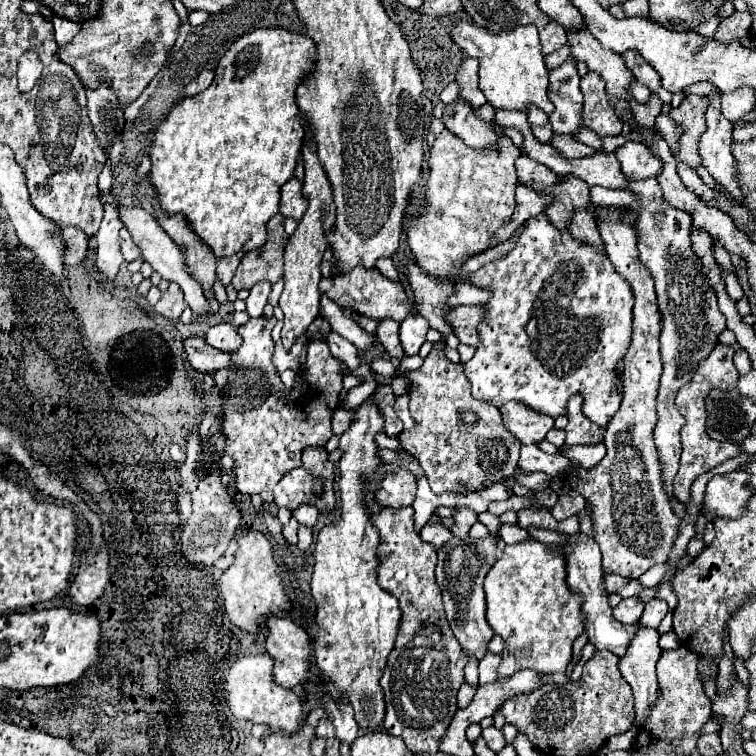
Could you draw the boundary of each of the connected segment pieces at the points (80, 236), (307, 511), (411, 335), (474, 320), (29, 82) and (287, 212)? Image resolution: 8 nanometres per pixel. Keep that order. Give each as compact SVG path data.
M66 226L66 228L58 230L58 236L64 242L64 264L66 266L80 264L86 258L86 252L88 252L88 238L86 238L86 234L80 232L80 228Z
M302 504L298 510L294 510L294 518L308 526L308 528L314 528L316 526L316 520L318 520L318 510L314 506L308 506L308 504Z
M406 316L400 324L400 344L404 356L414 356L420 352L422 344L426 342L426 332L430 330L428 320L422 316Z
M458 306L446 314L446 322L452 326L460 344L474 346L474 348L478 346L476 328L482 322L482 308L480 306Z
M33 51L24 53L18 60L18 90L30 92L36 80L40 78L40 60Z
M290 178L282 186L280 194L280 214L282 216L292 216L294 220L302 218L306 212L308 200L302 196L302 182L298 178Z

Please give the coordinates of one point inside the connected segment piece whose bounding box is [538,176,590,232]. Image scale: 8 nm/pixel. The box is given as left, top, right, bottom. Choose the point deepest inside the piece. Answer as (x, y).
(569, 193)

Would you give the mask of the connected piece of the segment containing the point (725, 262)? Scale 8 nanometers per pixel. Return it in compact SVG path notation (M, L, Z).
M713 240L713 242L714 258L719 267L729 272L735 272L729 253L727 253L727 251L723 248L721 244L718 244L718 242L716 242L715 240Z

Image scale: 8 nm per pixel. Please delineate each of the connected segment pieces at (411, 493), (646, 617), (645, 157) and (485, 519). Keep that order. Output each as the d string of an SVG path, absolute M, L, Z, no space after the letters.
M410 470L386 472L384 480L374 490L374 500L380 506L402 508L410 506L416 496L416 476Z
M654 598L654 600L650 600L650 602L646 604L646 608L644 608L644 614L642 614L640 622L642 622L644 626L658 628L658 624L660 624L660 622L662 622L662 618L666 616L666 612L668 612L668 604L666 604L664 600Z
M626 142L614 154L628 180L646 180L646 178L658 176L660 168L662 168L660 158L656 158L650 152L650 148L640 142Z
M486 511L478 514L478 521L484 524L493 536L499 536L501 523L498 516Z

